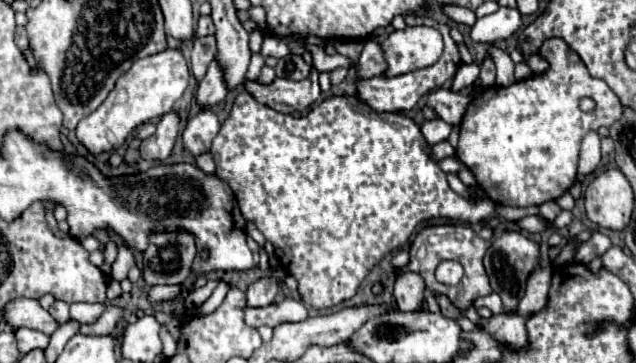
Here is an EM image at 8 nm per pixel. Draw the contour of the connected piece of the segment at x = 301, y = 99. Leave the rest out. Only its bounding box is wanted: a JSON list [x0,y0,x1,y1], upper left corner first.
[244,67,320,113]

